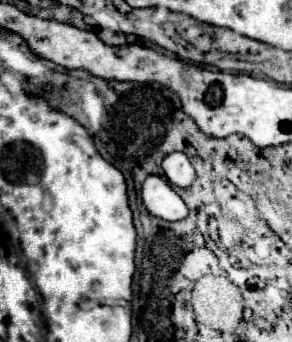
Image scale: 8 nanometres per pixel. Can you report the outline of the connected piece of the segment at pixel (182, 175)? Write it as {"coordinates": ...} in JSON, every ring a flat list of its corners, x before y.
{"coordinates":[[174,152,174,168,172,168,172,164,170,164,170,158,164,158,162,168,164,168,166,178,168,178,170,184,174,184,174,186,188,188,188,186,192,186,192,182,196,180,196,170,194,170,194,166,192,166,192,162,190,162,190,158,188,158,186,154]]}

